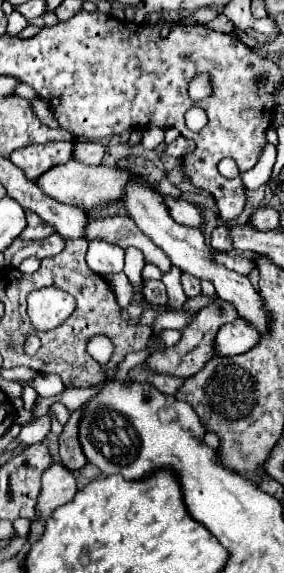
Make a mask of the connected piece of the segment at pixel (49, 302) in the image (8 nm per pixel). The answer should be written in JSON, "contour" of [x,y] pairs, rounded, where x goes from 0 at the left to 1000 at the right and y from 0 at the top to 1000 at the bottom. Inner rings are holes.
{"contour":[[[137,503],[102,513],[95,531],[95,548],[123,576],[201,572],[268,536],[264,522],[208,503]]]}

